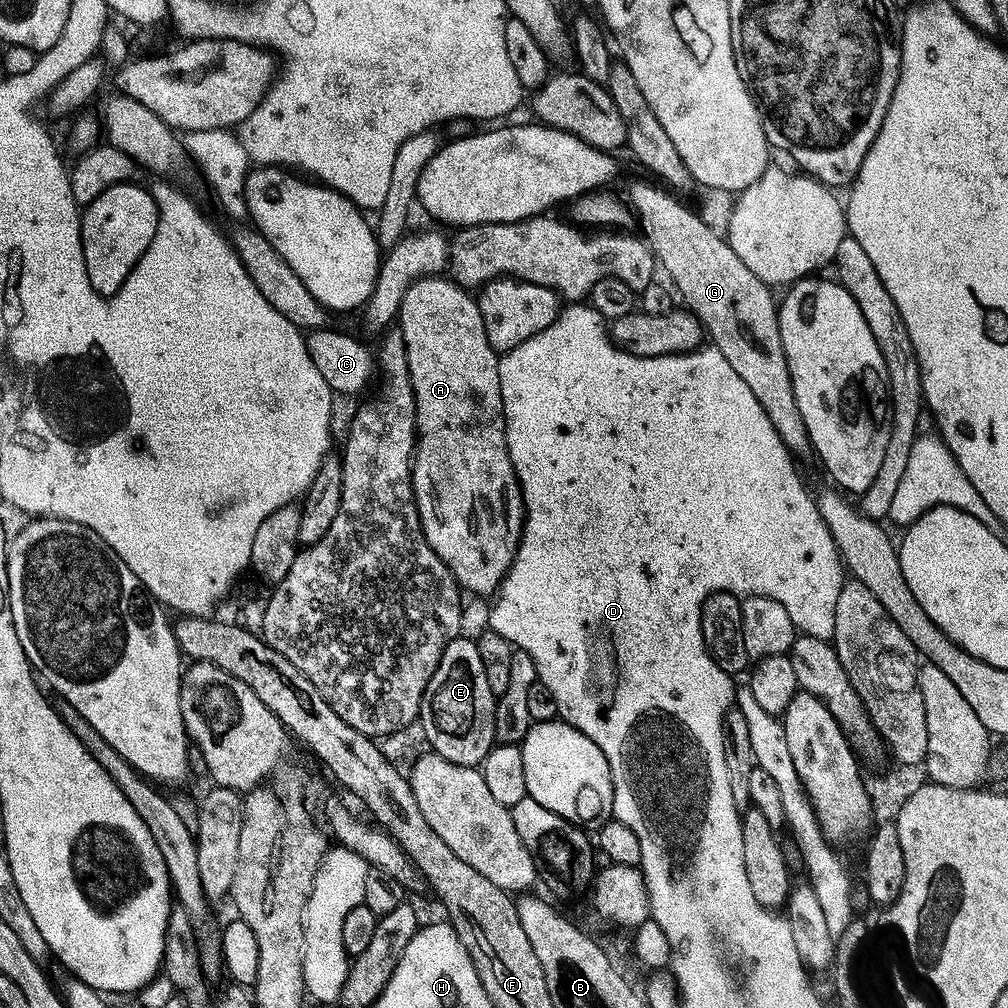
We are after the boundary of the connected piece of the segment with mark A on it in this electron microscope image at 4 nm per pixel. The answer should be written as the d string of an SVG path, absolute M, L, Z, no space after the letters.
M437 274L415 280L410 286L410 290L406 290L406 294L402 298L398 317L398 329L405 340L409 380L413 386L413 398L416 399L416 447L415 457L412 461L413 494L416 496L420 525L434 550L434 554L438 554L438 558L442 558L442 562L452 571L452 576L465 593L477 592L480 596L489 595L488 597L491 597L499 589L504 577L508 575L520 545L520 537L524 535L524 491L520 489L516 471L510 462L510 450L504 429L502 386L498 374L500 356L492 347L490 338L486 338L486 326L482 322L482 310L477 297L469 289L457 284L455 280L451 278L443 280L442 277L443 275Z

